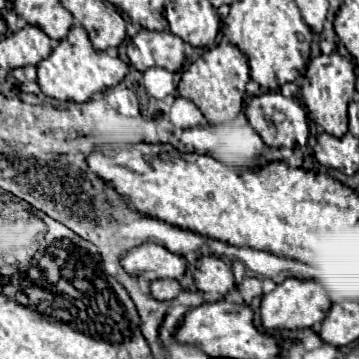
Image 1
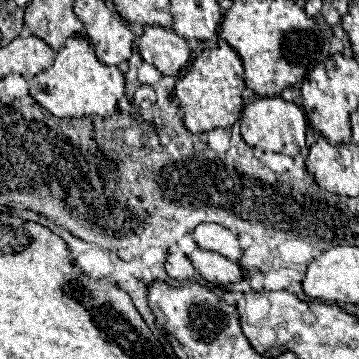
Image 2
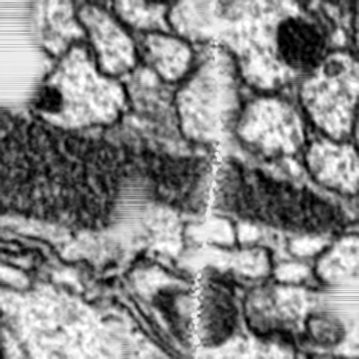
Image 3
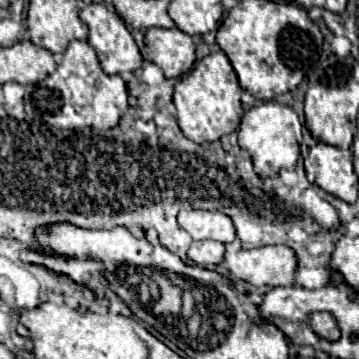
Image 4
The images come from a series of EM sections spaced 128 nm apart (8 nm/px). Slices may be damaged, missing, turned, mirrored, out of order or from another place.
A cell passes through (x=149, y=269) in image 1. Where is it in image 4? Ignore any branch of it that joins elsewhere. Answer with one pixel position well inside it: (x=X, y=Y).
(x=277, y=265)

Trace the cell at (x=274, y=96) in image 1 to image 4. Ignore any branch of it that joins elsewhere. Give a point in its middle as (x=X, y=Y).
(x=272, y=133)

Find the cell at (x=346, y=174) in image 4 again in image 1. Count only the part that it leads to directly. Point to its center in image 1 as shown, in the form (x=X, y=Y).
(x=345, y=154)

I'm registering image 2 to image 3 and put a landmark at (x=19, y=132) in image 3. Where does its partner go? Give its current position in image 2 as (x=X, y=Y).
(x=19, y=127)

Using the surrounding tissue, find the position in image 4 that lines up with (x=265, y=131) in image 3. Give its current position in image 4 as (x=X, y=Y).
(x=265, y=136)

